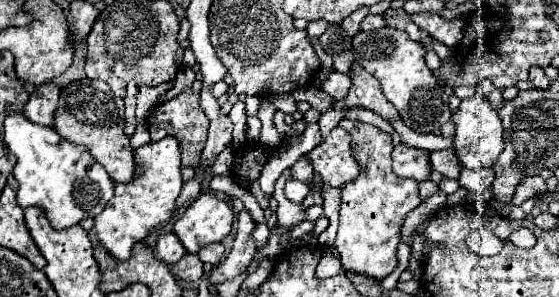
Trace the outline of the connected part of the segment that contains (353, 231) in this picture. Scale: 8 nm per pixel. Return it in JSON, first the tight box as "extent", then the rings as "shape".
{"extent":[335,124,421,280],"shape":[[[359,124],[351,132],[351,140],[355,158],[363,172],[359,178],[341,188],[341,216],[335,248],[343,270],[383,280],[397,266],[397,246],[401,242],[403,220],[421,204],[419,186],[415,180],[401,178],[393,172],[393,144],[387,132],[369,124]]]}

